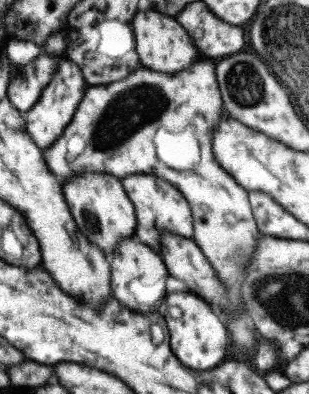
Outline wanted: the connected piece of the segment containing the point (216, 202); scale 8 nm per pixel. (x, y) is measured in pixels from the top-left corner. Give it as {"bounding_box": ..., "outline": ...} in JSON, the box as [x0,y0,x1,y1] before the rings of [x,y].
{"bounding_box":[42,56,261,350],"outline":[[[203,56],[176,74],[163,74],[138,66],[121,80],[103,86],[88,86],[72,120],[63,128],[61,134],[42,150],[42,155],[47,168],[60,182],[72,174],[82,172],[106,172],[117,179],[133,174],[147,174],[156,176],[176,188],[189,204],[193,220],[191,239],[201,249],[217,278],[226,288],[230,310],[224,310],[225,317],[221,317],[222,322],[237,346],[241,346],[243,350],[253,350],[261,339],[254,330],[251,319],[245,314],[240,298],[240,284],[260,234],[252,217],[248,192],[219,166],[211,150],[214,128],[219,124],[223,112],[214,64],[207,62]]]}

